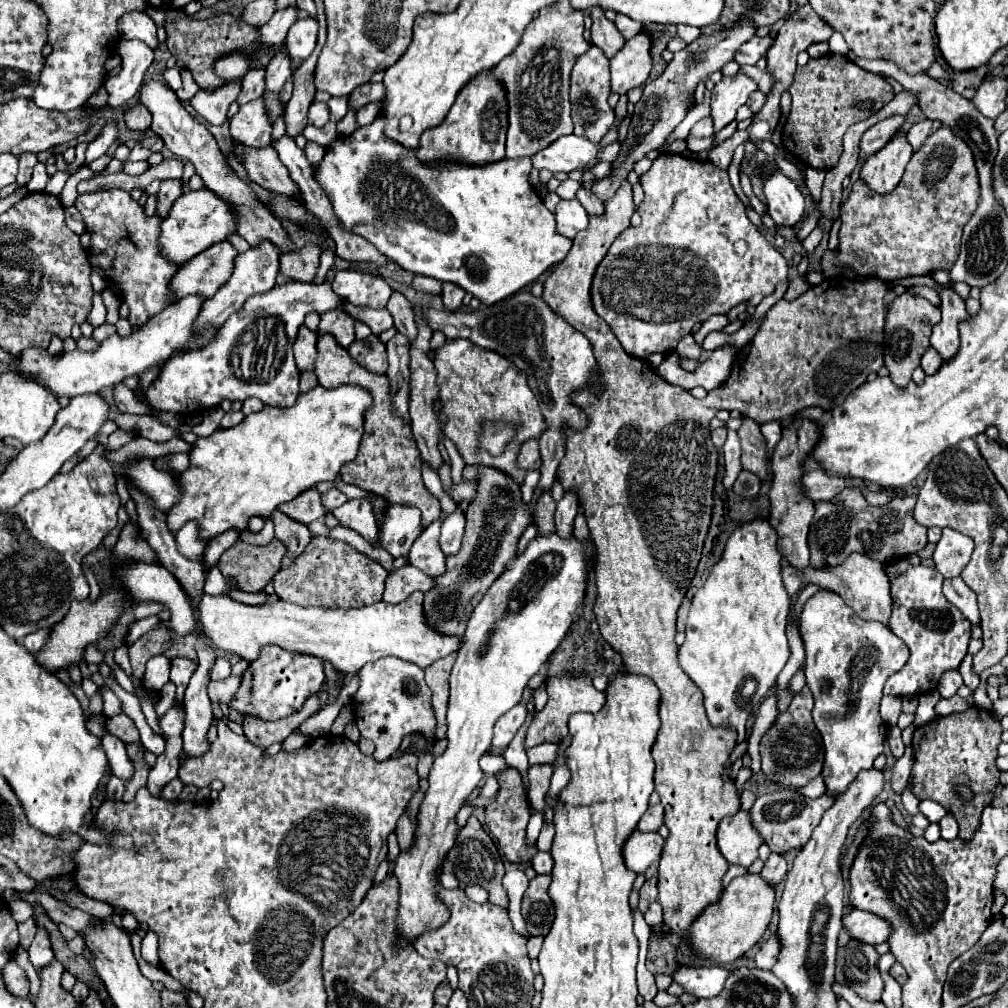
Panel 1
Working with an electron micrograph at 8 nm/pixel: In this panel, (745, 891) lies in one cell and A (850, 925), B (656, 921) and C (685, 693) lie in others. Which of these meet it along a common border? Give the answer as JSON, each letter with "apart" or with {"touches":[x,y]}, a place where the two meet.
{"A":"apart","B":"apart","C":{"touches":[701,913]}}

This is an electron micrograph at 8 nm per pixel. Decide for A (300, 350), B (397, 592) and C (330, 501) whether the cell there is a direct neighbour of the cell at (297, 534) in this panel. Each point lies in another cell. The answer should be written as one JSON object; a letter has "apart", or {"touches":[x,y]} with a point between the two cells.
{"A":"apart","B":"apart","C":"apart"}

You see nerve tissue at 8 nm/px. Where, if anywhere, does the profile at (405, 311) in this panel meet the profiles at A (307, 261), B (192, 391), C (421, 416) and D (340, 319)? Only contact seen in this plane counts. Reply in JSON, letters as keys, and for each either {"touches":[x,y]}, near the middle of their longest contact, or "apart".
{"A":"apart","B":{"touches":[391,316]},"C":{"touches":[415,324]},"D":"apart"}

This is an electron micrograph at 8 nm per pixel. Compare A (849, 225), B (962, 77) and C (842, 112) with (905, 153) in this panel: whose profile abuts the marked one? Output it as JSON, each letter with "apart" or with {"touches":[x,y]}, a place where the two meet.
{"A":{"touches":[897,183]},"B":"apart","C":"apart"}

